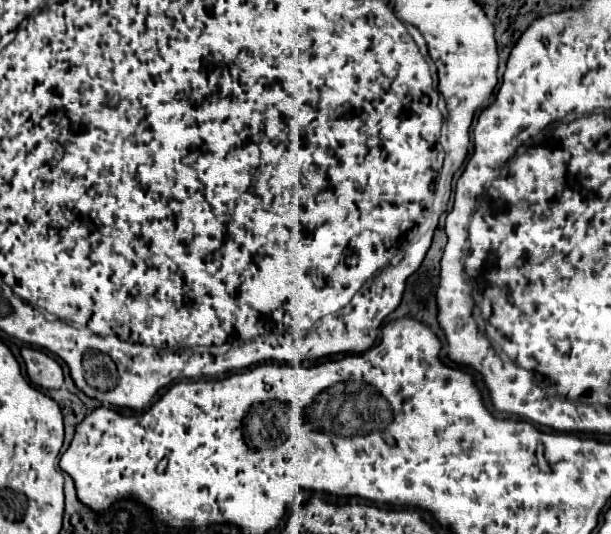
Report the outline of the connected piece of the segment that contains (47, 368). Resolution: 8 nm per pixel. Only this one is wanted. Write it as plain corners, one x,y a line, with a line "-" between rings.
22,348
20,354
26,364
26,374
33,385
52,390
58,389
64,384
62,368
54,358
50,358
48,354
44,354
40,350
34,350
34,348

